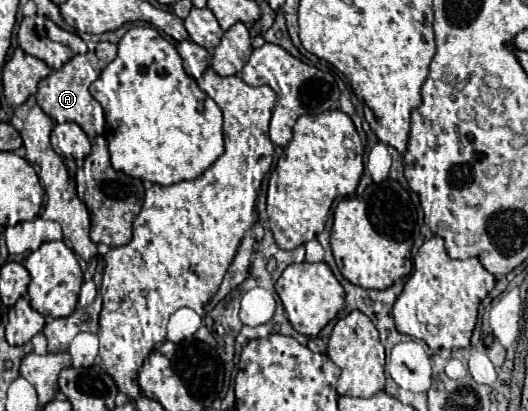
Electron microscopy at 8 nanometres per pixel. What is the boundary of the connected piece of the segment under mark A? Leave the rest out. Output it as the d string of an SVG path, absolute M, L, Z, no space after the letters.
M101 41L101 43L97 43L95 51L87 53L87 55L75 55L59 71L51 71L47 77L43 77L39 81L39 89L35 95L39 107L55 123L65 123L65 121L77 123L89 135L89 139L103 135L105 132L105 113L103 113L101 105L89 95L89 85L99 77L103 67L115 59L115 55L117 55L117 47L113 43Z

